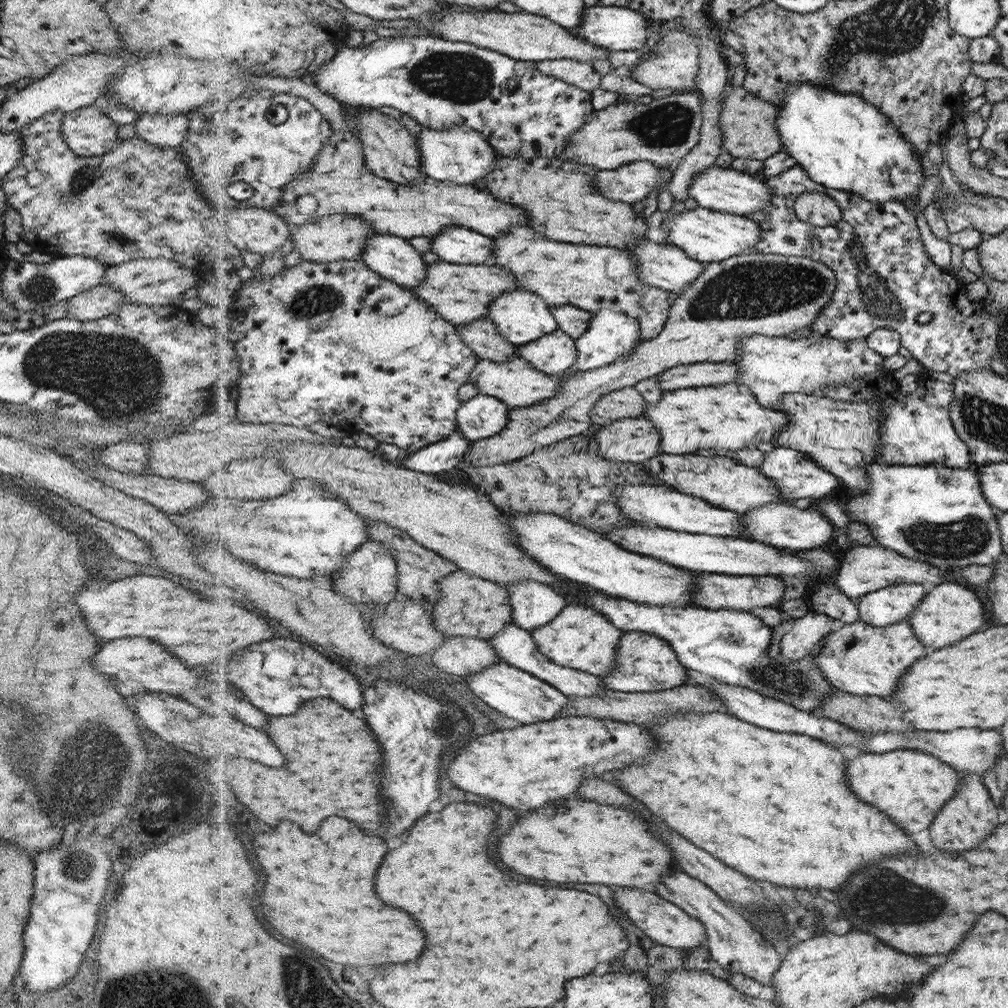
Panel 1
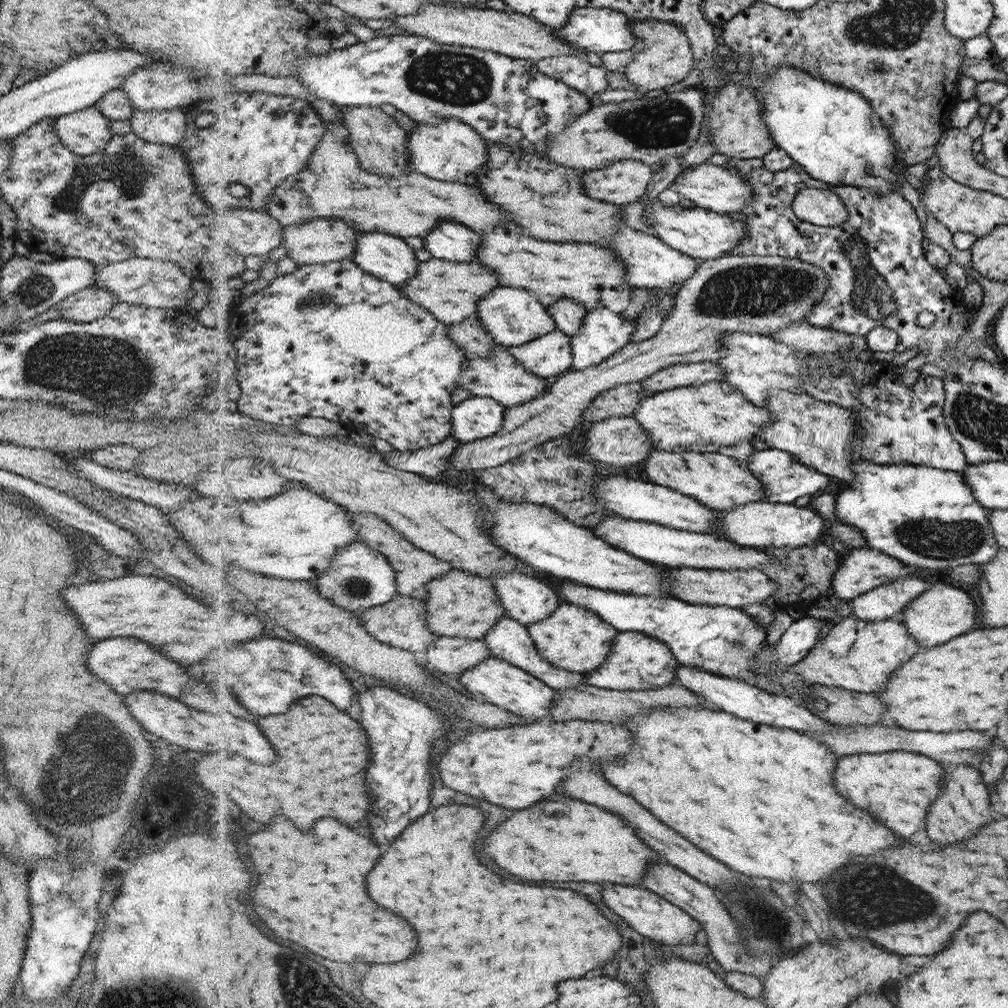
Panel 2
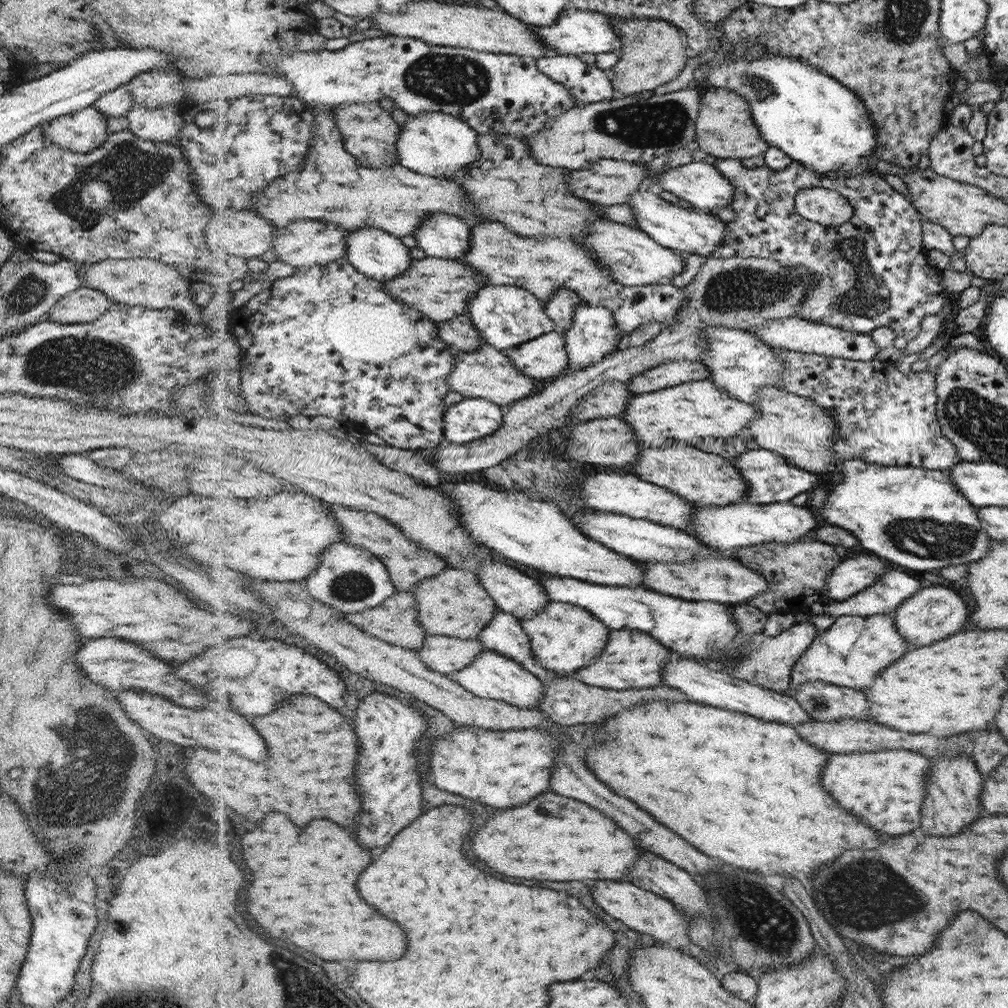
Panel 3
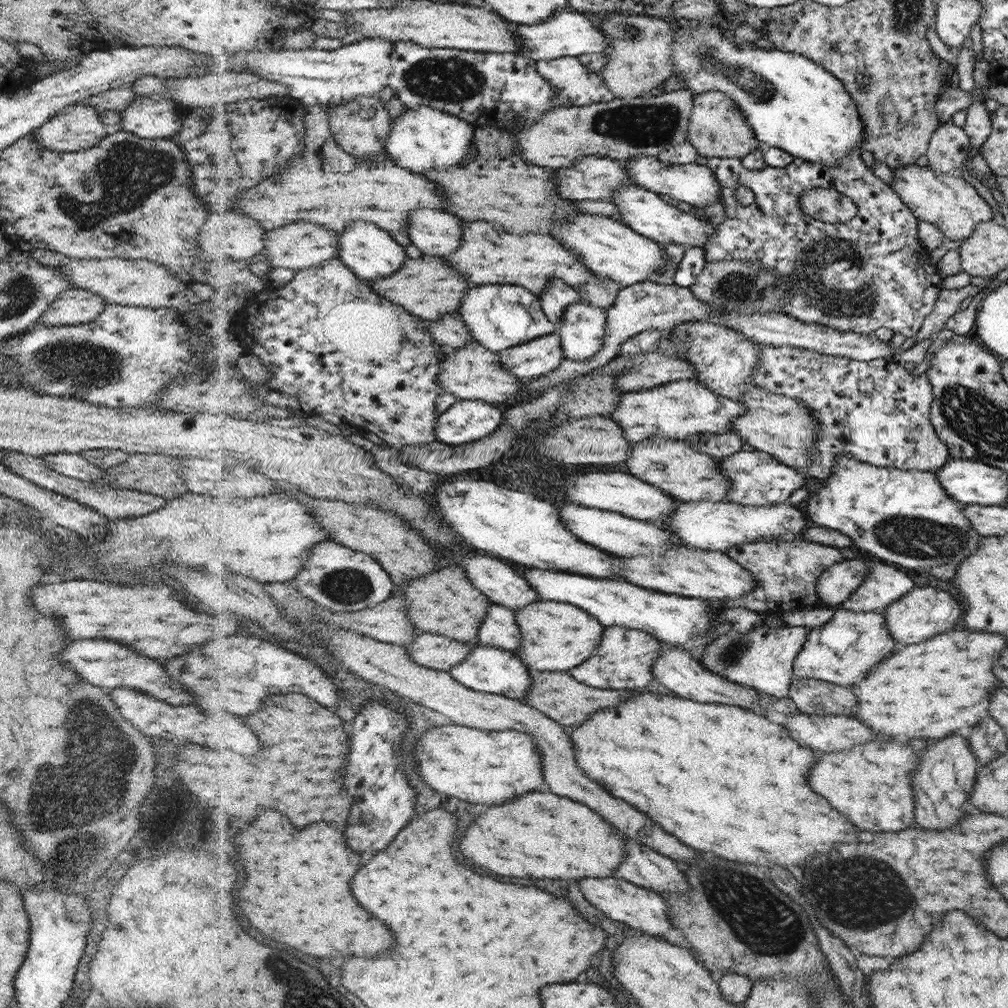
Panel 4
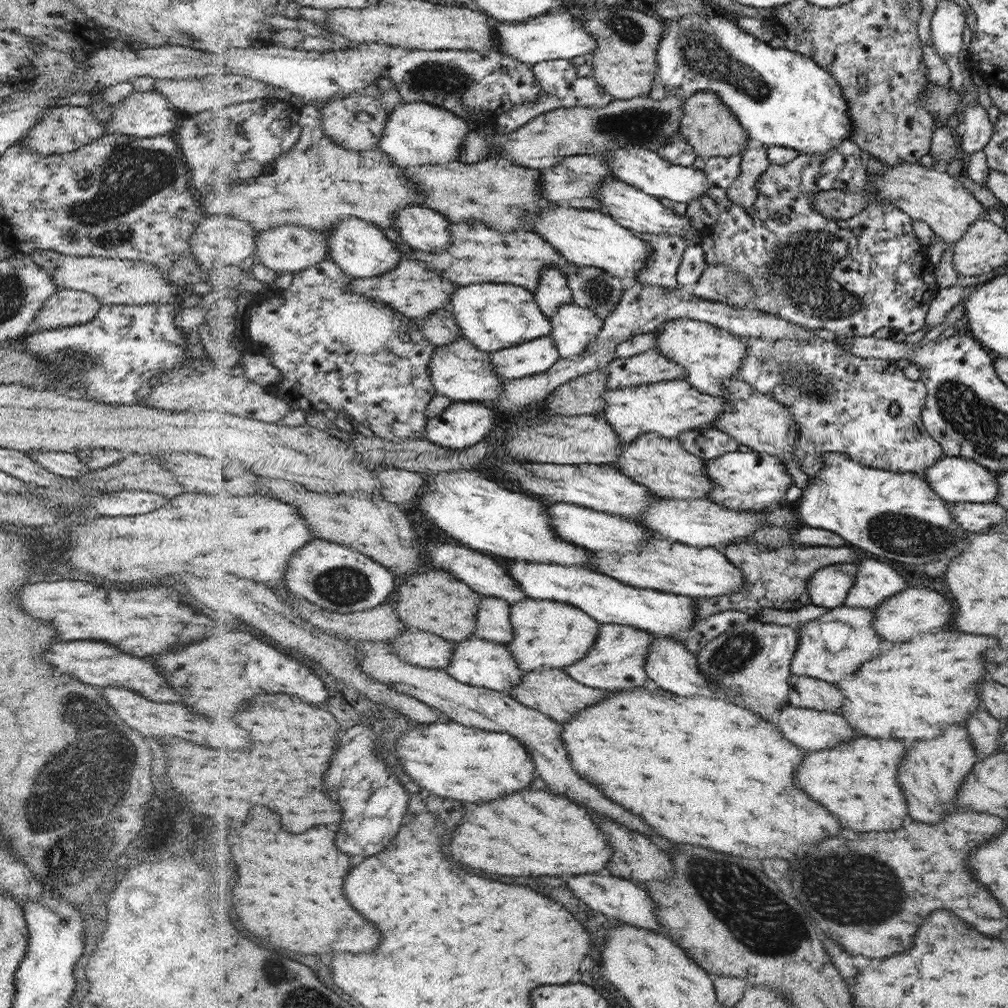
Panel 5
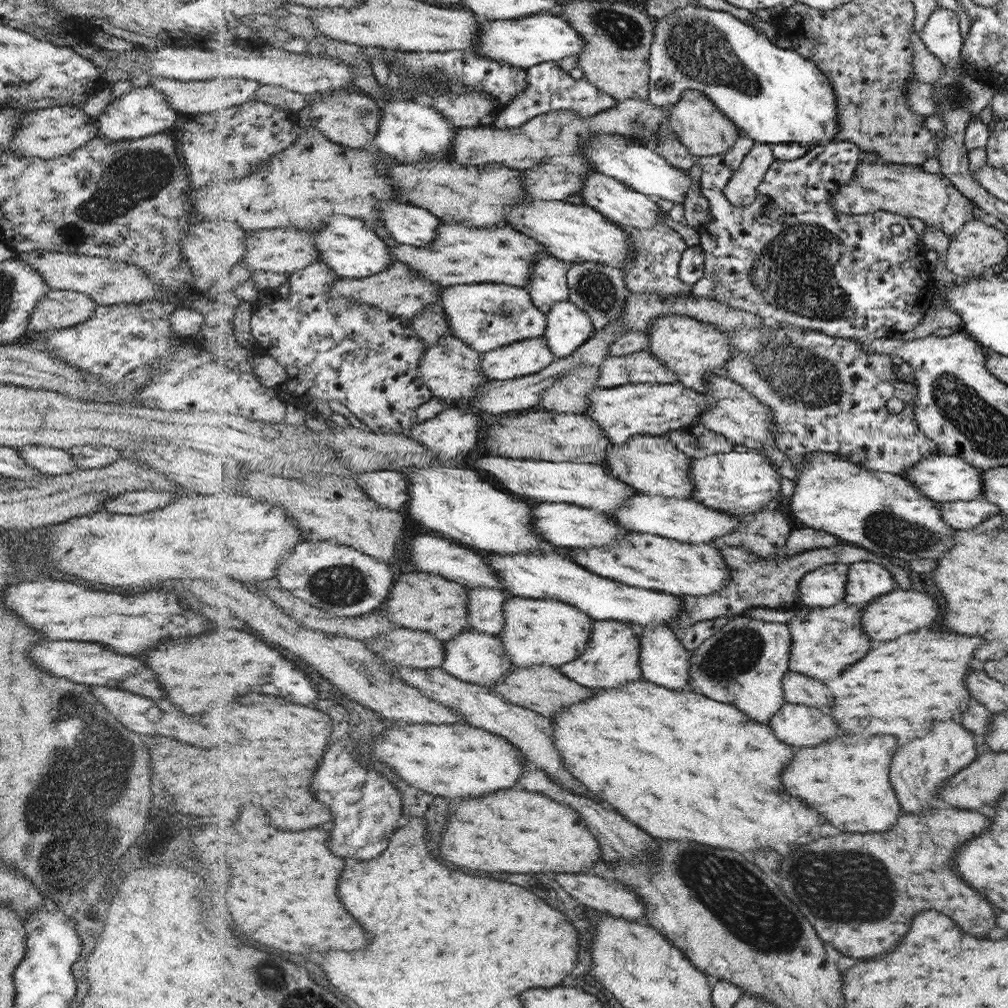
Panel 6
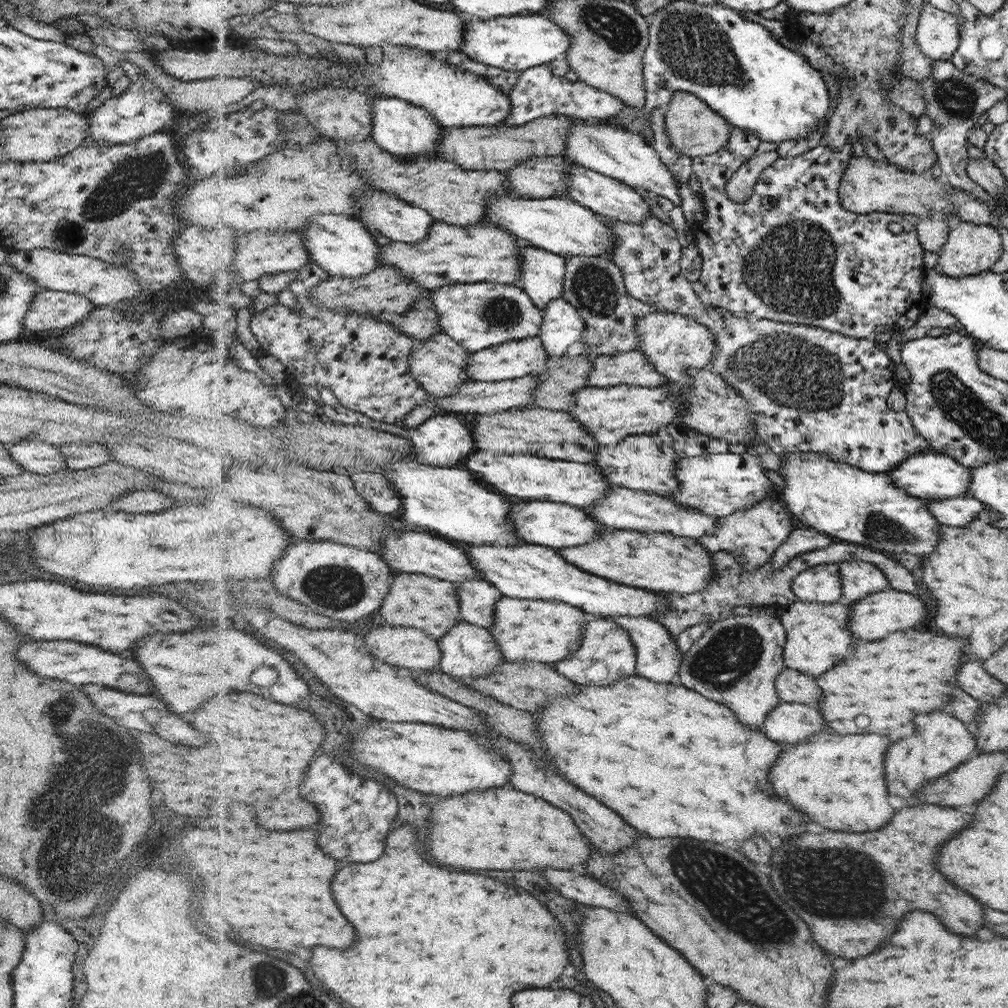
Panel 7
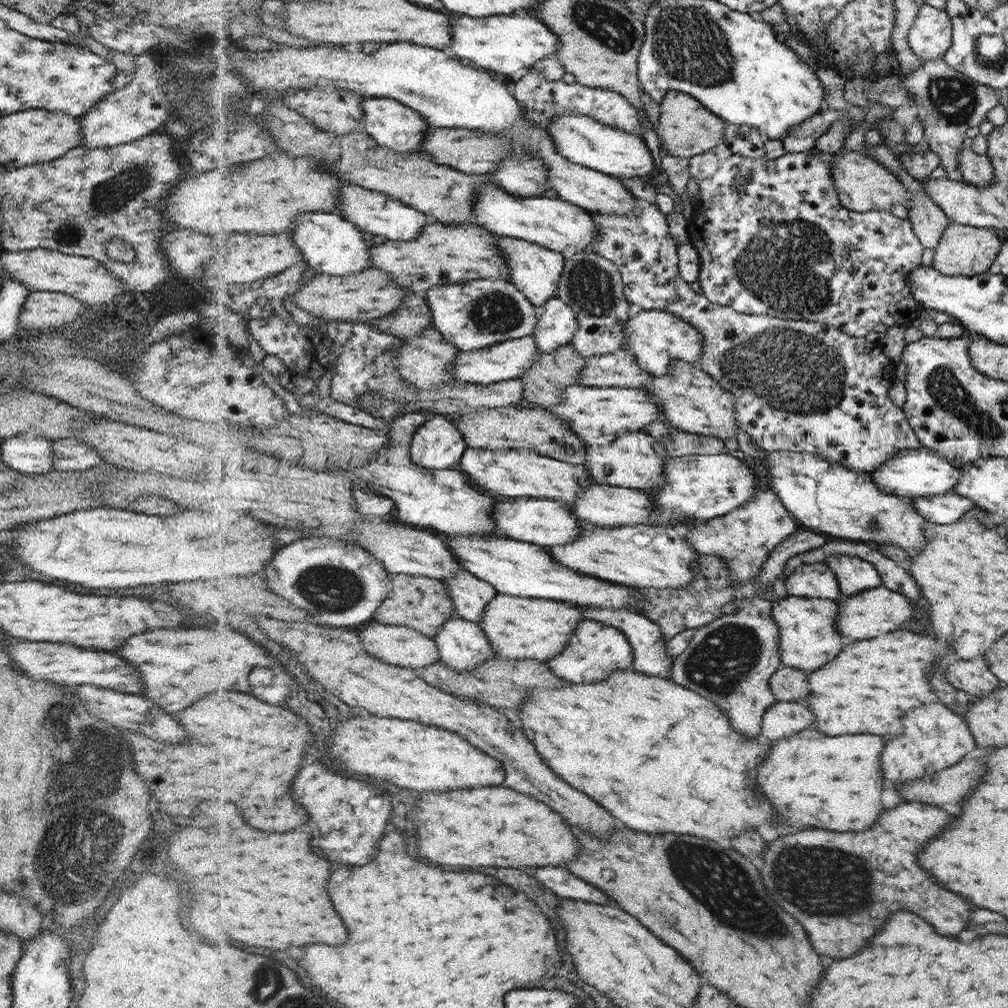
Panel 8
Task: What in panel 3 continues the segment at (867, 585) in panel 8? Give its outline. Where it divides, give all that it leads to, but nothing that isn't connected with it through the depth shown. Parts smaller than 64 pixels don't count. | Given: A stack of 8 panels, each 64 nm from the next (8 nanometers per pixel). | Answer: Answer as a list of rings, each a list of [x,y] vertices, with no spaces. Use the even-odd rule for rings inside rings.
[[[892,568],[885,572],[878,582],[843,601],[831,601],[823,604],[813,602],[808,609],[810,614],[828,614],[842,616],[875,616],[875,614],[893,614],[898,606],[919,592],[922,584],[911,575]]]

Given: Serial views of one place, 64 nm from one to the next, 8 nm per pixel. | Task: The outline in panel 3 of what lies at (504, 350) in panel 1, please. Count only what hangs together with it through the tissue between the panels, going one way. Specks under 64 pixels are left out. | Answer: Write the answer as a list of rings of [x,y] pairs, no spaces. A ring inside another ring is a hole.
[[[468,314],[439,323],[439,329],[443,339],[458,352],[472,352],[484,343]]]

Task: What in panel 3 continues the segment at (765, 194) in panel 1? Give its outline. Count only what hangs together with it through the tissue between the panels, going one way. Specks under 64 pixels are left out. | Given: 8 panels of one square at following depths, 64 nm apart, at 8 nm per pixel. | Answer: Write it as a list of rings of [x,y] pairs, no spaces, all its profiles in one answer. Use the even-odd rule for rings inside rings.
[[[692,162],[662,173],[662,190],[687,200],[696,209],[710,212],[731,206],[736,197],[735,184],[716,166],[706,162]]]

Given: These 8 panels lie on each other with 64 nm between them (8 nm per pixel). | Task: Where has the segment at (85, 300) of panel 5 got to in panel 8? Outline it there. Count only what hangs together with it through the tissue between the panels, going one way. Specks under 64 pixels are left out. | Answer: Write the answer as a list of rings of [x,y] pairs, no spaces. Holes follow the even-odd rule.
[[[29,291],[20,313],[20,330],[30,333],[35,331],[30,328],[68,326],[83,316],[85,306],[79,298],[66,293]]]

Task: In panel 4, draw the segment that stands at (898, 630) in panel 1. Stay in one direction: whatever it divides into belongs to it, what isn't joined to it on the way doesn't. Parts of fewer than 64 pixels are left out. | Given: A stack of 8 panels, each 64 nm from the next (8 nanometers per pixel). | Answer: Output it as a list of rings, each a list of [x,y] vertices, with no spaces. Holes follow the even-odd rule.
[[[839,607],[824,626],[808,630],[808,640],[793,664],[795,678],[811,678],[835,685],[852,686],[862,682],[870,668],[891,656],[894,649],[898,651],[883,613],[852,612]]]

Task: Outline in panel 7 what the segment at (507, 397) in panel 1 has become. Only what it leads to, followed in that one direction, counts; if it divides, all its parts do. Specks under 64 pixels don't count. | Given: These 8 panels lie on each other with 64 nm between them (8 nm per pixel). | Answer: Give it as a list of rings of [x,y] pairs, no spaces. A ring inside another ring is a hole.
[[[446,332],[435,334],[428,340],[417,340],[415,354],[411,360],[413,376],[422,383],[433,399],[456,394],[463,388],[465,382],[472,381],[467,375],[467,362],[471,358],[471,353],[461,342]]]

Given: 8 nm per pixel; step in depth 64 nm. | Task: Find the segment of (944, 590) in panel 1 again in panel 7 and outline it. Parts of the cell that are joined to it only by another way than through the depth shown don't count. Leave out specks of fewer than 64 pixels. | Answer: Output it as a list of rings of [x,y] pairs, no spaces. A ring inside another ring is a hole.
[[[888,588],[869,594],[868,597],[858,602],[850,603],[851,618],[849,618],[849,627],[851,631],[864,641],[880,640],[896,632],[912,629],[914,624],[920,624],[926,620],[926,604],[918,596],[912,596],[904,591]]]

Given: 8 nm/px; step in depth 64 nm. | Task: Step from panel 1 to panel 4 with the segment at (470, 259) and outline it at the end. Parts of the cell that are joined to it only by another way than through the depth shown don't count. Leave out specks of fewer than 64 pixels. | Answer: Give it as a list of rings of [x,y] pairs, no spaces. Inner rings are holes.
[[[422,208],[411,212],[408,232],[425,256],[444,257],[456,254],[463,245],[464,224],[454,213]]]

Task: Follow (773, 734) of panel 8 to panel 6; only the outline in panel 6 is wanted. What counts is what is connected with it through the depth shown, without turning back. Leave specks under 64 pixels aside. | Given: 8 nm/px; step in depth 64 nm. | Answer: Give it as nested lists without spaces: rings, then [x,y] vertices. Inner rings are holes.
[[[786,702],[767,724],[772,727],[777,739],[794,748],[818,746],[843,734],[830,710]]]

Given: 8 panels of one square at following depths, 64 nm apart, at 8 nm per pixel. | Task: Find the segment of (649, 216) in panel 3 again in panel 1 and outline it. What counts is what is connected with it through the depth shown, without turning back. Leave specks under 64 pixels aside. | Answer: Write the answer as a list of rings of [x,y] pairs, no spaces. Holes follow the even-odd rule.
[[[697,207],[692,210],[682,210],[677,216],[662,217],[660,228],[669,232],[670,244],[681,248],[693,259],[700,262],[720,262],[727,258],[750,252],[761,241],[762,228],[758,222],[744,215],[721,213],[709,208]]]

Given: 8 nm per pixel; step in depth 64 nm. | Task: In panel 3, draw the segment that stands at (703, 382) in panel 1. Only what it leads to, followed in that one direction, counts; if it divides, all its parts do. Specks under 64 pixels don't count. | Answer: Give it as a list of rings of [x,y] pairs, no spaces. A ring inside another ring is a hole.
[[[669,360],[639,374],[626,384],[635,394],[642,394],[678,386],[683,382],[706,380],[709,376],[711,376],[711,370],[700,361]]]

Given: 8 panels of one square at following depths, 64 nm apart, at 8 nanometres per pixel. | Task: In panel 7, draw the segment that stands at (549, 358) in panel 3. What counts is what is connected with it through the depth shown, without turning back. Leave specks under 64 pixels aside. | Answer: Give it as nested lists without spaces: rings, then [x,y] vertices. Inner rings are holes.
[[[528,337],[520,340],[508,341],[504,344],[471,353],[467,362],[467,375],[474,381],[494,382],[508,381],[515,378],[534,374],[547,364],[549,354],[540,337]]]

